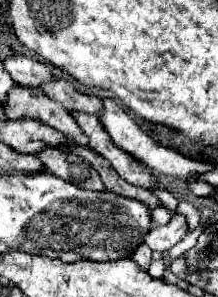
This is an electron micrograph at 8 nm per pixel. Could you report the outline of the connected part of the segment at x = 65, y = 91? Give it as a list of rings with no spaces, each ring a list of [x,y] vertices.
[[[56,79],[48,85],[42,85],[42,89],[44,89],[44,95],[48,95],[52,101],[64,105],[68,111],[82,111],[82,113],[90,113],[94,117],[102,115],[102,101],[98,97],[78,93],[64,79]]]

